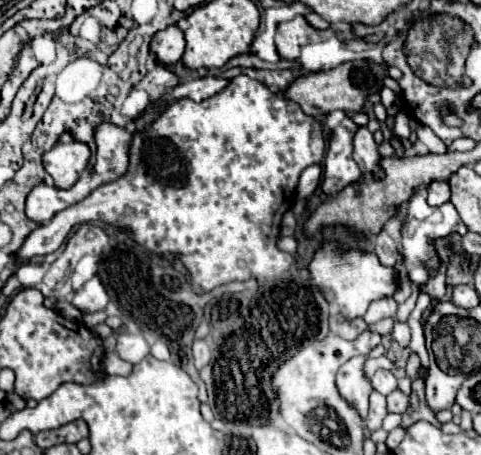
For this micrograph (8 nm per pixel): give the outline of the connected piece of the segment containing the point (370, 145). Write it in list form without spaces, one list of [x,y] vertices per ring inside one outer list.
[[[359,126],[353,136],[353,160],[359,164],[361,172],[381,174],[377,144],[373,140],[373,134],[367,130],[367,126]]]

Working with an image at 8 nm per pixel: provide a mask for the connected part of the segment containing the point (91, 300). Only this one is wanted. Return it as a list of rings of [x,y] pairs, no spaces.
[[[93,276],[81,290],[77,290],[73,294],[71,304],[75,308],[79,308],[81,312],[97,312],[103,310],[109,302],[107,290],[103,288],[103,282],[99,280],[99,276]]]

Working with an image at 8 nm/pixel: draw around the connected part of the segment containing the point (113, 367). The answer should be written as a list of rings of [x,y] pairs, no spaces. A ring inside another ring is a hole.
[[[107,352],[103,358],[103,370],[105,374],[117,374],[117,376],[127,376],[131,372],[131,364],[121,360],[115,352]]]

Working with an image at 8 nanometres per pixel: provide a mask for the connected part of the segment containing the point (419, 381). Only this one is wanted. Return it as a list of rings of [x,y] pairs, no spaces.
[[[421,366],[419,376],[413,380],[409,408],[403,412],[403,422],[401,422],[403,428],[409,428],[415,420],[427,420],[433,426],[441,426],[439,420],[435,418],[431,408],[427,408],[427,402],[425,402],[425,374],[427,374],[427,370]]]

